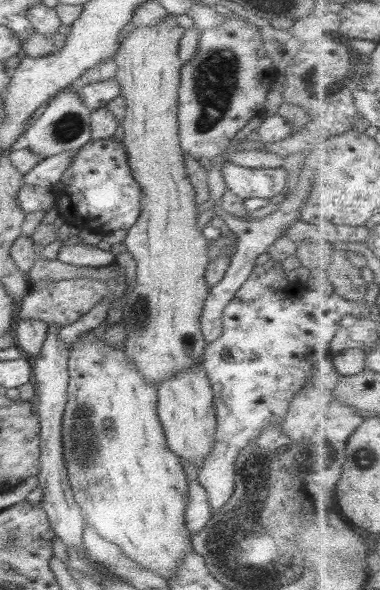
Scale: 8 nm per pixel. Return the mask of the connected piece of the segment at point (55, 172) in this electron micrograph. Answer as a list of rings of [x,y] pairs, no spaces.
[[[64,150],[60,154],[44,158],[34,168],[23,174],[21,178],[22,186],[51,188],[51,186],[60,180],[64,170],[68,168],[68,164],[72,163],[74,154],[75,152],[72,150]]]

